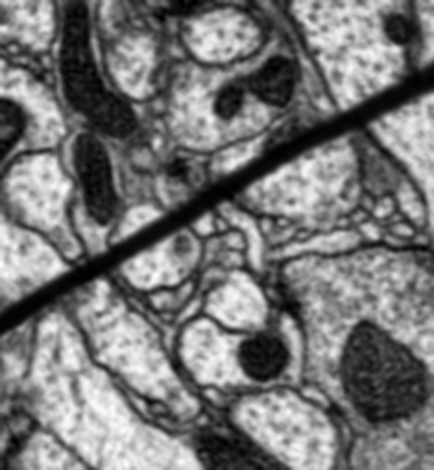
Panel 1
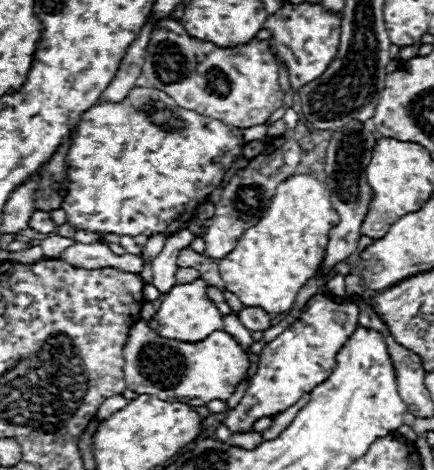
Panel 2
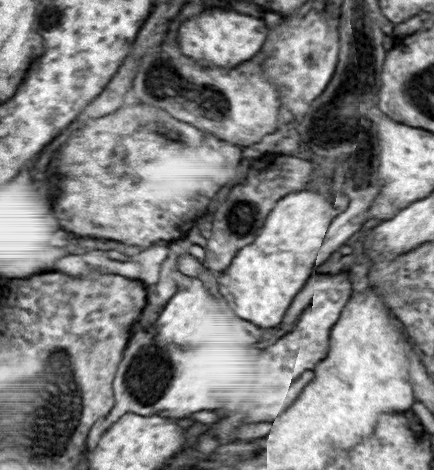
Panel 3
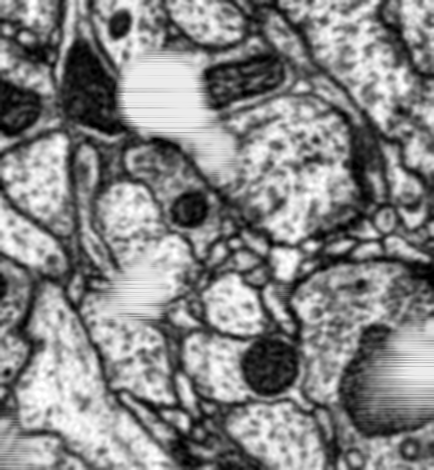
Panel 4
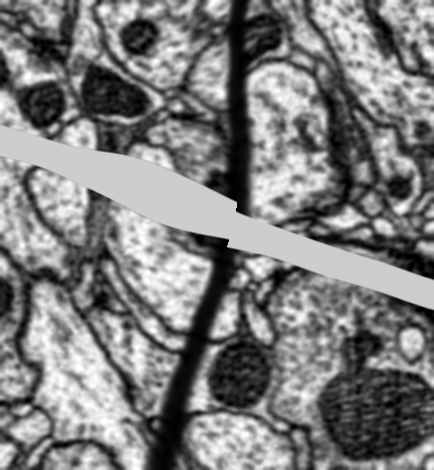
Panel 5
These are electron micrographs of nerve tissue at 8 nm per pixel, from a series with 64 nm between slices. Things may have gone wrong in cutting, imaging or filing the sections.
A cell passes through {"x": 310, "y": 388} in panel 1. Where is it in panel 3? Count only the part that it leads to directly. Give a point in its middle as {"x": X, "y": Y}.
{"x": 94, "y": 438}

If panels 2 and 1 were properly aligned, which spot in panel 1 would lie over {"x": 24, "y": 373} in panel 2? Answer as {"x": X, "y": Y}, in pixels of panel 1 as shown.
{"x": 404, "y": 365}

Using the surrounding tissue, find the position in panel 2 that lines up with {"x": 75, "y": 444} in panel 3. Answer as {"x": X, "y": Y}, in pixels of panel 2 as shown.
{"x": 79, "y": 423}

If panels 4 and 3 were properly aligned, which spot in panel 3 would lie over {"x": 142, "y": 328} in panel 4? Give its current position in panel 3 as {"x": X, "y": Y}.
{"x": 280, "y": 348}

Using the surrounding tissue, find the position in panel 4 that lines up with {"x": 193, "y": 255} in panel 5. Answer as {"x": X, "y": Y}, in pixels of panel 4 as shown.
{"x": 172, "y": 236}

